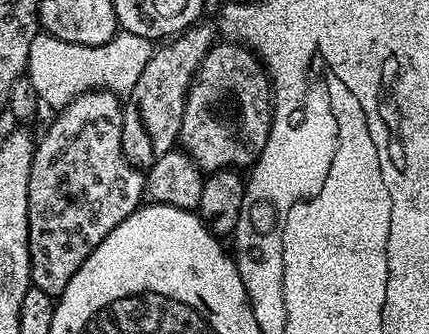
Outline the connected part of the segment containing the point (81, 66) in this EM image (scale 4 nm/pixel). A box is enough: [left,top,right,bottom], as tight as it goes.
[28,31,155,110]

